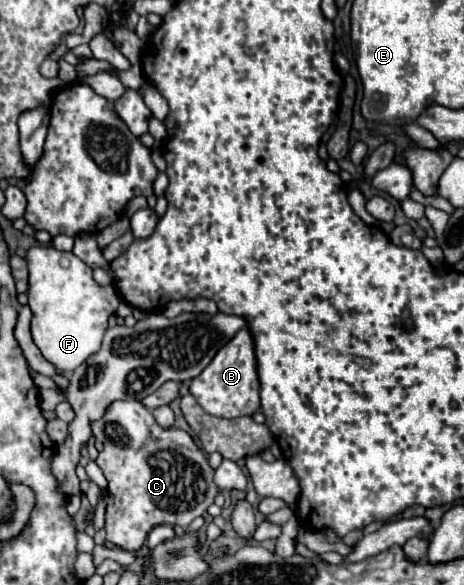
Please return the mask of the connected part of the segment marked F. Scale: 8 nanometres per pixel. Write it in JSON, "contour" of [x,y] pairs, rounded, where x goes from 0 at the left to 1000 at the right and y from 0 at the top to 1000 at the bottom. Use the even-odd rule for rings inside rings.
{"contour":[[[75,419],[58,429],[63,525],[71,532],[67,569],[93,610],[127,634],[162,634],[192,607],[218,593],[235,538],[265,515],[252,491],[218,491],[200,477],[200,460],[157,432],[123,429],[114,419]]]}

